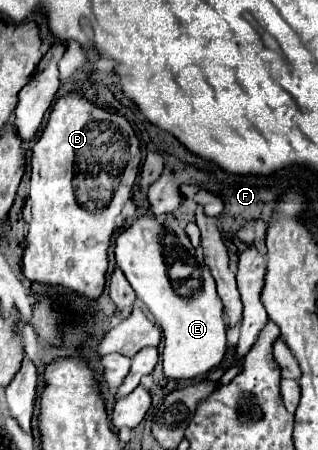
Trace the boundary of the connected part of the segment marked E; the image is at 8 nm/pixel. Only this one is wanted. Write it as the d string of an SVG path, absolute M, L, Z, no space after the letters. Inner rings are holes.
M149 216L137 218L127 230L121 230L115 240L115 260L125 272L139 300L145 302L149 312L159 320L165 336L163 346L163 374L171 380L189 380L207 374L219 366L225 356L223 304L215 292L215 280L203 274L201 288L191 298L177 296L169 280L169 264L162 245L162 233Z

